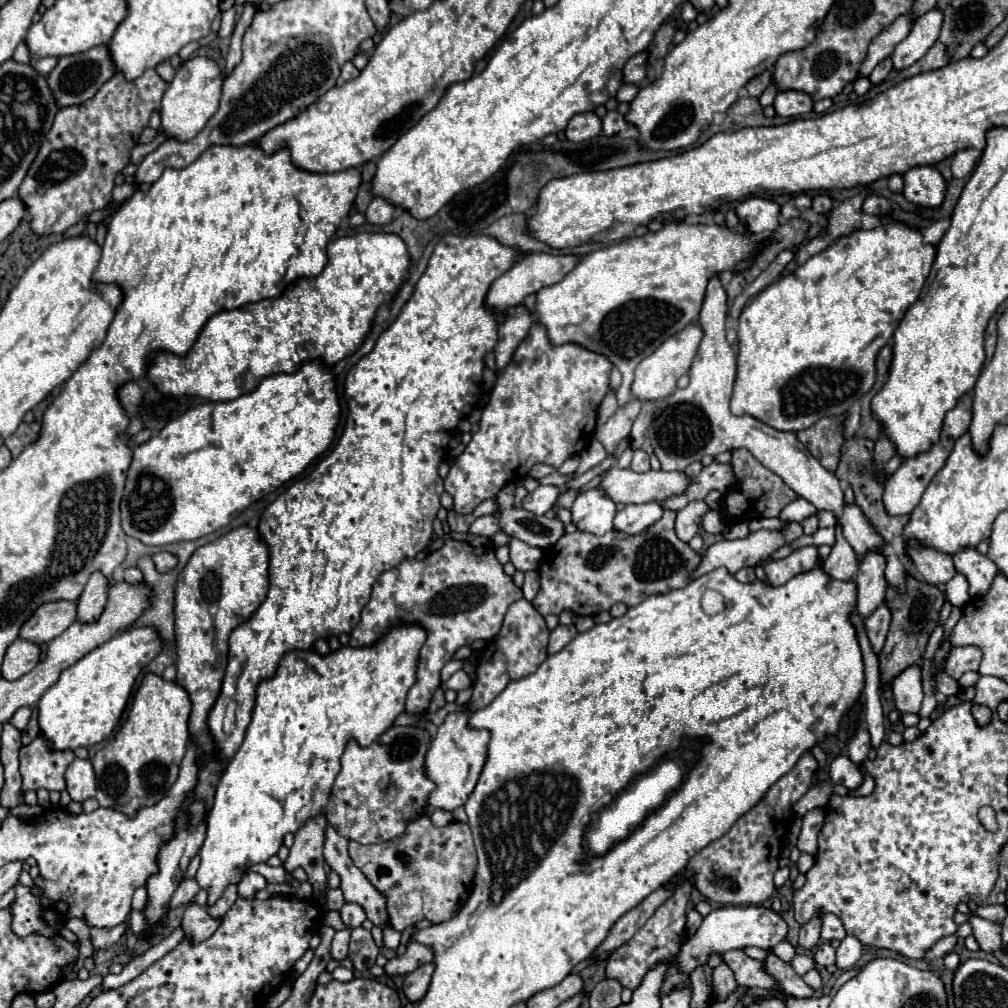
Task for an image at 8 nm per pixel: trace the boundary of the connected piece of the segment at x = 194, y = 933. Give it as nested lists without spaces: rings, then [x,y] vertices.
[[[189,905],[185,909],[185,915],[183,915],[183,929],[185,929],[185,935],[191,935],[195,943],[211,937],[217,929],[219,929],[219,923],[221,923],[221,917],[215,919],[207,913],[205,907],[201,905]]]

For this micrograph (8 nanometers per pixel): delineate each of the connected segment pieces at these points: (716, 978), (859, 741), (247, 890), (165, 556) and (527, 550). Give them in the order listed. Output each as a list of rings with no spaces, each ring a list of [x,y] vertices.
[[[725,962],[713,970],[712,978],[713,992],[717,1001],[725,1001],[737,989],[734,973]]]
[[[859,729],[851,741],[849,741],[849,759],[853,763],[861,763],[867,755],[869,755],[869,749],[871,749],[871,741],[869,741],[869,731],[867,729]]]
[[[249,871],[249,873],[245,873],[243,879],[239,881],[239,895],[251,899],[251,897],[255,897],[255,893],[257,893],[259,889],[265,889],[265,887],[267,887],[265,877],[259,875],[259,873]]]
[[[161,551],[161,553],[155,553],[153,555],[153,561],[155,561],[155,567],[157,571],[171,571],[175,565],[177,565],[177,557],[173,553],[167,553],[167,551]]]
[[[511,539],[509,549],[511,549],[511,561],[513,561],[515,569],[519,569],[519,571],[537,571],[539,561],[543,557],[541,549],[531,547],[531,545],[527,545],[519,539]]]

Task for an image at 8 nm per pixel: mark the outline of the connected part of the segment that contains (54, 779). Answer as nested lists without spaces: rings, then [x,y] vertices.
[[[39,735],[39,741],[31,741],[19,749],[19,769],[23,777],[23,789],[65,789],[65,769],[75,759],[71,751],[55,751],[51,741]]]

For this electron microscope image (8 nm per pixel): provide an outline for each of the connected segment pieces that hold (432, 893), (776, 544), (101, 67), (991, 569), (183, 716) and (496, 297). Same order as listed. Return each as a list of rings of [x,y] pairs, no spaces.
[[[427,815],[415,819],[407,831],[393,841],[377,845],[351,841],[349,855],[363,875],[385,895],[389,921],[397,931],[423,919],[433,923],[451,919],[459,911],[461,901],[467,899],[469,883],[473,881],[477,867],[469,825],[453,821],[445,827],[435,827]]]
[[[787,521],[787,525],[785,525],[783,529],[777,529],[777,531],[761,529],[761,531],[757,531],[757,533],[749,533],[749,535],[743,537],[743,539],[713,543],[713,545],[703,553],[703,561],[701,561],[701,565],[693,571],[691,577],[695,579],[695,577],[705,575],[705,573],[709,573],[709,571],[715,571],[715,569],[719,569],[719,567],[729,569],[729,573],[737,573],[737,571],[743,569],[743,567],[755,567],[757,563],[765,561],[771,553],[775,553],[779,547],[793,543],[793,541],[799,539],[801,535],[803,535],[803,527],[801,527],[801,523],[791,523],[791,521]]]
[[[97,45],[79,55],[67,55],[63,59],[59,59],[57,67],[47,75],[47,81],[57,99],[57,105],[67,107],[67,105],[81,105],[81,103],[93,99],[95,93],[99,91],[99,87],[103,87],[103,83],[107,83],[107,79],[111,79],[115,73],[117,73],[117,69],[107,51],[107,45]]]
[[[965,547],[963,551],[957,551],[953,555],[953,563],[955,569],[967,577],[971,597],[985,595],[989,591],[991,581],[999,573],[995,563],[991,563],[991,559],[979,553],[975,547]]]
[[[153,673],[145,675],[121,731],[91,761],[97,775],[95,799],[101,807],[111,807],[133,819],[139,807],[151,807],[167,795],[179,777],[179,767],[187,751],[189,713],[191,701],[183,687],[167,683]]]
[[[527,253],[515,261],[515,265],[503,273],[499,279],[493,281],[487,293],[487,305],[493,307],[497,313],[505,311],[511,305],[519,305],[527,295],[537,293],[539,289],[561,281],[579,261],[579,255],[551,255],[551,253]]]

